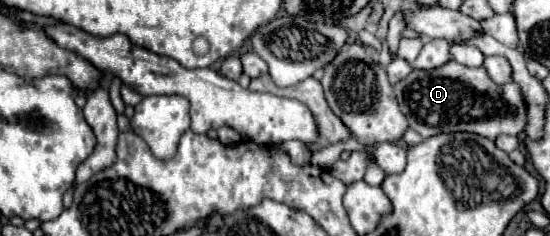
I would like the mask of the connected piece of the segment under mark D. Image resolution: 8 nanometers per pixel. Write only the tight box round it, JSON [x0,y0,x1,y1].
[395,60,529,140]

